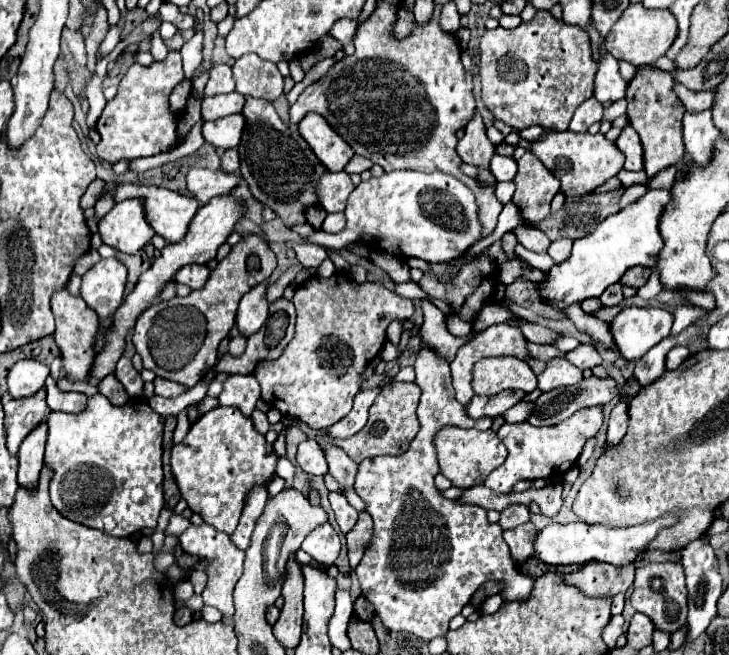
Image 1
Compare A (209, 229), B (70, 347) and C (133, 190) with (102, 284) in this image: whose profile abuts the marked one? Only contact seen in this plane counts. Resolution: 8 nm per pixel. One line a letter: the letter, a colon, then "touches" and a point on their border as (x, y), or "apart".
A: touches (117, 308)
B: touches (89, 307)
C: apart

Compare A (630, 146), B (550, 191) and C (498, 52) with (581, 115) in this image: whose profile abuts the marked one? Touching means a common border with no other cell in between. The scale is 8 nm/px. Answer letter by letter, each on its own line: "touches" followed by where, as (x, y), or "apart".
A: apart
B: apart
C: touches (576, 109)

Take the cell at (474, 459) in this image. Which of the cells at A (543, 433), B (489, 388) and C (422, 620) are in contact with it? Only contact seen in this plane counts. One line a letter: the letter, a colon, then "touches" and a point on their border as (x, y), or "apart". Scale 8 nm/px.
A: touches (503, 460)
B: apart
C: touches (455, 427)

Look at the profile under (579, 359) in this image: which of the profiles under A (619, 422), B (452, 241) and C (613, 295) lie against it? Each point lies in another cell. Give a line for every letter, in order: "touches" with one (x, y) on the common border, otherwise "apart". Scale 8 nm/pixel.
A: apart
B: apart
C: apart

